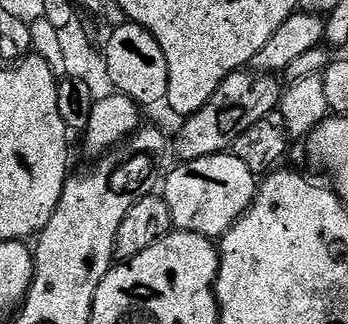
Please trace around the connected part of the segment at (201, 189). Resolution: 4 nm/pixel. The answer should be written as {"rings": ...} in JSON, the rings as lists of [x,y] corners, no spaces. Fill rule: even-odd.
{"rings":[[[231,153],[198,157],[176,166],[180,167],[174,168],[168,180],[162,183],[162,194],[166,205],[170,205],[173,228],[219,240],[248,211],[256,196],[258,176],[250,173],[250,169]]]}

